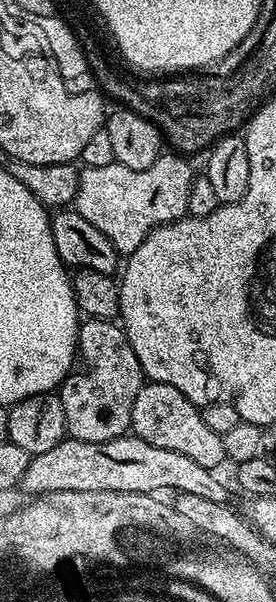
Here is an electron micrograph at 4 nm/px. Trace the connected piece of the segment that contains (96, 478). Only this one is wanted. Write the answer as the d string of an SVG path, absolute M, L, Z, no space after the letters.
M125 434L110 442L82 442L71 438L64 439L54 450L46 450L46 454L38 454L28 461L26 474L20 479L19 487L32 492L33 497L44 495L46 492L61 492L62 490L130 490L131 492L163 493L163 488L173 488L173 493L194 494L207 498L210 502L229 503L228 488L216 477L217 473L211 468L198 466L186 454L174 454L174 450L162 450L158 446L150 446L142 438L134 434Z

